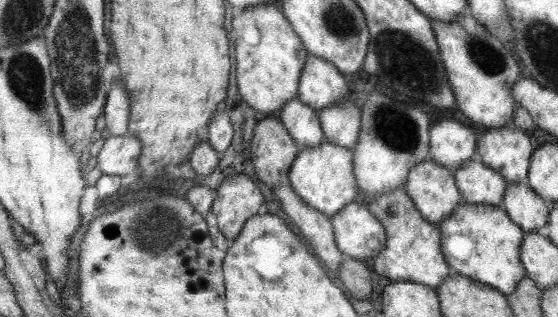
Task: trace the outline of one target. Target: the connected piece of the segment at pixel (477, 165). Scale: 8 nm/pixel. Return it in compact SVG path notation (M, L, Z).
M473 159L453 171L455 185L462 194L462 202L472 205L502 204L506 185L501 174L489 169L483 162Z

